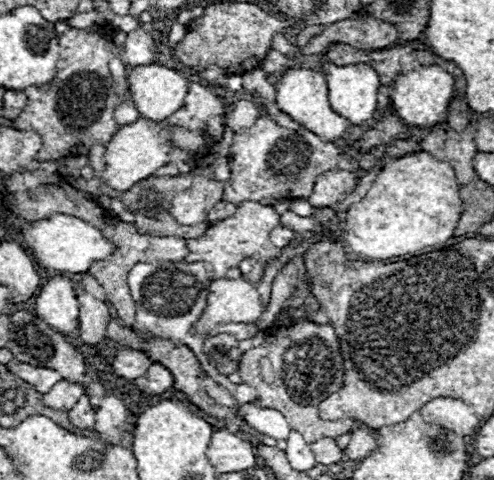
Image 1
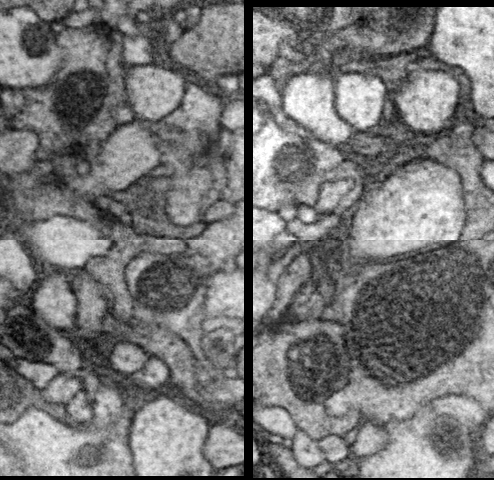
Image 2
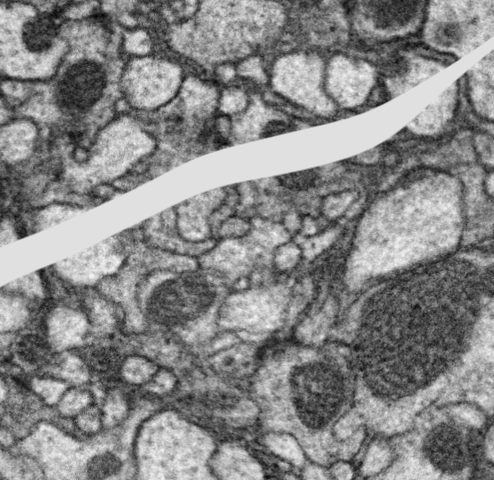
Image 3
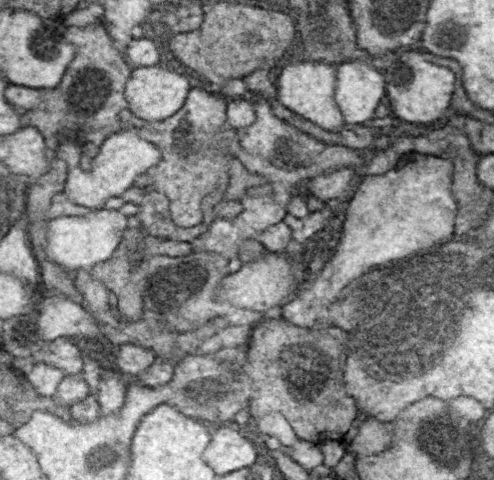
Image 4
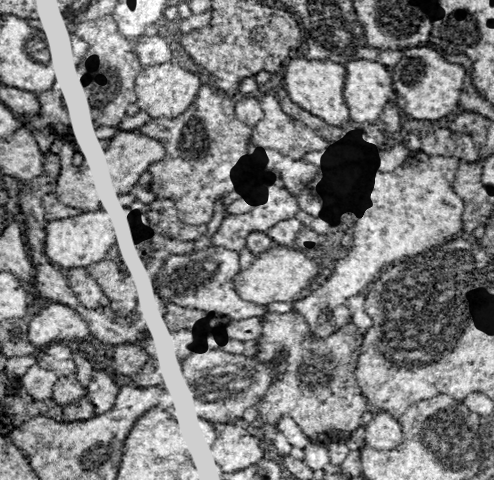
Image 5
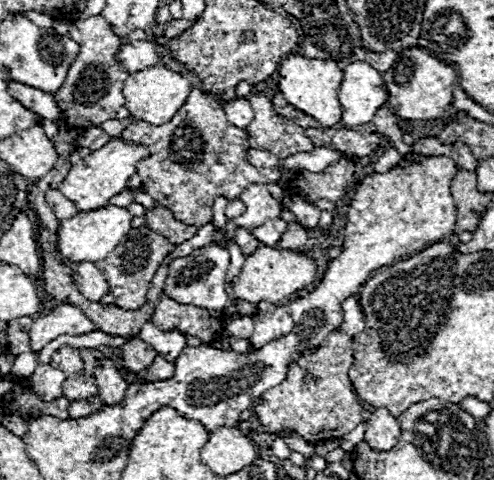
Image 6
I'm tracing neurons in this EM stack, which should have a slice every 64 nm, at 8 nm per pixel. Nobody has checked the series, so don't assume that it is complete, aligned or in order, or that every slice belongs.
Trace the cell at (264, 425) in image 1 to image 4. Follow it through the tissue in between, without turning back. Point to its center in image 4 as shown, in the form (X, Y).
(275, 425)

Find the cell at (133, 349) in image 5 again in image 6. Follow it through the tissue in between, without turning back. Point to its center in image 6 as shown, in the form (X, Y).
(137, 355)

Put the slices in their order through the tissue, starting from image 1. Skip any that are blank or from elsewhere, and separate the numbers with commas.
1, 2, 3, 4, 5, 6

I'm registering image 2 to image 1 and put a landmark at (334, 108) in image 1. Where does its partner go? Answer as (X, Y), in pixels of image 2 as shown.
(340, 115)

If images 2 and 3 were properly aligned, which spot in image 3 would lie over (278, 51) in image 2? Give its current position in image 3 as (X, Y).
(265, 31)

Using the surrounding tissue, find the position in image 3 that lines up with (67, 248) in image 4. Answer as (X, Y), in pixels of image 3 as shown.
(75, 263)

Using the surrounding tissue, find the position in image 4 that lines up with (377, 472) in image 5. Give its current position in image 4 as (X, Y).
(371, 474)

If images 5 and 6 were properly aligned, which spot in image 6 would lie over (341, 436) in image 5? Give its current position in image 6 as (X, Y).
(336, 438)

